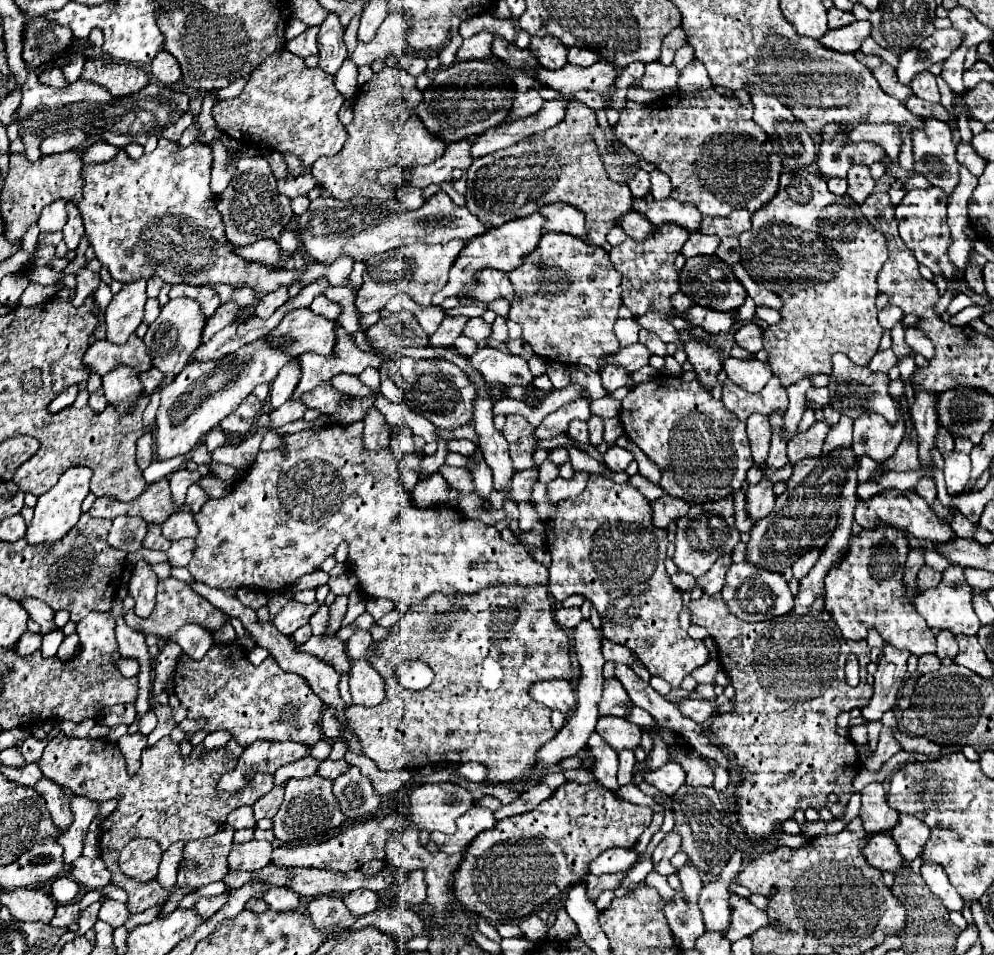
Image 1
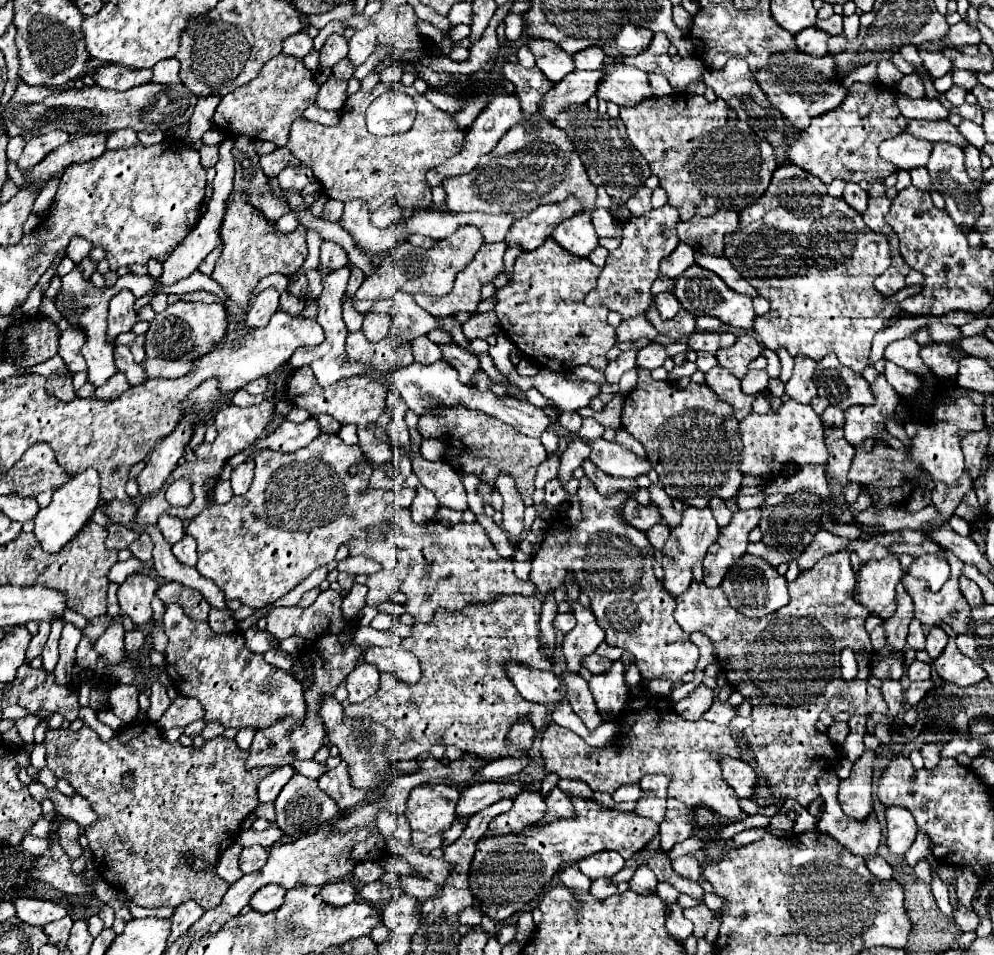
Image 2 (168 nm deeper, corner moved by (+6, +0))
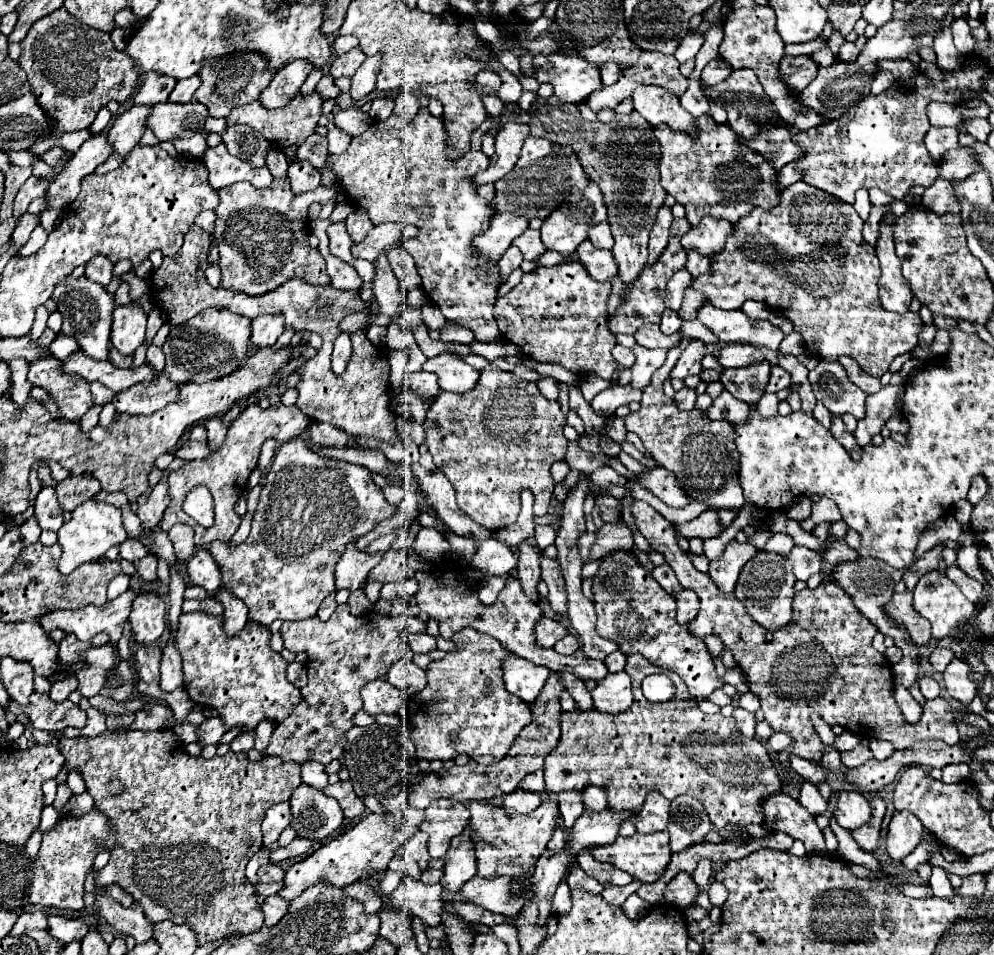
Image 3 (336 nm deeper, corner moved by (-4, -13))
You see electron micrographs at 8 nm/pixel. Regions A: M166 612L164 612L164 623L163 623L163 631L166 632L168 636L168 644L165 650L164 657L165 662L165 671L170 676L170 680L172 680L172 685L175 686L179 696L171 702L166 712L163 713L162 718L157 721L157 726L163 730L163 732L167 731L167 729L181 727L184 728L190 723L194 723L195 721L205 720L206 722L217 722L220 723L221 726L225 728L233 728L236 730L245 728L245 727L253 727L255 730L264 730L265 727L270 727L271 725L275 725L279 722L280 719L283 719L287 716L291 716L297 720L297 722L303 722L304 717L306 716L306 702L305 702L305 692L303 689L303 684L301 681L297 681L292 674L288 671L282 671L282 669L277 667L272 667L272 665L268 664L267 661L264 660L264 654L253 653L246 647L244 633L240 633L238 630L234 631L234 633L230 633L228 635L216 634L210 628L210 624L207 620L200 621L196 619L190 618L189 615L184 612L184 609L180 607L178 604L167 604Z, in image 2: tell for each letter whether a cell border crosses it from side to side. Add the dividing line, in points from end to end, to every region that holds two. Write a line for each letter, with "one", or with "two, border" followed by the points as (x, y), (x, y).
A: two, border (179, 694), (194, 697), (203, 707), (205, 719)

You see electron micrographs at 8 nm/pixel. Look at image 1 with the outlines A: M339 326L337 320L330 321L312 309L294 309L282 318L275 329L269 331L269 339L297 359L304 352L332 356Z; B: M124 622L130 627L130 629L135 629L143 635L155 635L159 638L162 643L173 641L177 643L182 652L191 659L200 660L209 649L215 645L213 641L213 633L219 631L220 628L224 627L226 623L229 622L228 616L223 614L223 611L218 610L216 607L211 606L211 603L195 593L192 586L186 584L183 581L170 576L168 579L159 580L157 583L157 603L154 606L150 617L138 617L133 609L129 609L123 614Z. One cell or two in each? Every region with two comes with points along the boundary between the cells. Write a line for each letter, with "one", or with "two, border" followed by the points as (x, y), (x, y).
A: one
B: two, border (212, 633), (195, 622), (186, 623), (171, 637), (172, 640)

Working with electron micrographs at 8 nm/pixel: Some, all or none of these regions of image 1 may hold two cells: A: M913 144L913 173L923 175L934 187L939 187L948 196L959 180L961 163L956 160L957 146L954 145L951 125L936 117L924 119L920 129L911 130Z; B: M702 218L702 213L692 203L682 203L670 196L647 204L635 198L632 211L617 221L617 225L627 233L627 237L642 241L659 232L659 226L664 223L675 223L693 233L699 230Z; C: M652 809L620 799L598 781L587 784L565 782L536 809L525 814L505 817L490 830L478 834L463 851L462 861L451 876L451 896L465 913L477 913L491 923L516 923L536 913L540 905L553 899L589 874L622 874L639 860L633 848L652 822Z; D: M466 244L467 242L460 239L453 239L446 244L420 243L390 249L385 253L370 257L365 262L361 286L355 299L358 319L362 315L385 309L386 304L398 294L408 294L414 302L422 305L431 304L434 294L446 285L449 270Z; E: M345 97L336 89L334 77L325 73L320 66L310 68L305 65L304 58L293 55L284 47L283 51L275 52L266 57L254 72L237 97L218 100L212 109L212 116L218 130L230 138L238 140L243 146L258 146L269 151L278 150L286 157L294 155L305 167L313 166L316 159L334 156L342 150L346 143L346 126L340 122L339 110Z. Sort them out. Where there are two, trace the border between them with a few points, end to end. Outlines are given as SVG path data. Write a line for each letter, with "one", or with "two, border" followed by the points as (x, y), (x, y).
A: one
B: two, border (632, 210), (641, 212), (654, 224), (659, 225)
C: two, border (632, 848), (610, 847), (604, 850), (589, 865), (590, 873)
D: one
E: one

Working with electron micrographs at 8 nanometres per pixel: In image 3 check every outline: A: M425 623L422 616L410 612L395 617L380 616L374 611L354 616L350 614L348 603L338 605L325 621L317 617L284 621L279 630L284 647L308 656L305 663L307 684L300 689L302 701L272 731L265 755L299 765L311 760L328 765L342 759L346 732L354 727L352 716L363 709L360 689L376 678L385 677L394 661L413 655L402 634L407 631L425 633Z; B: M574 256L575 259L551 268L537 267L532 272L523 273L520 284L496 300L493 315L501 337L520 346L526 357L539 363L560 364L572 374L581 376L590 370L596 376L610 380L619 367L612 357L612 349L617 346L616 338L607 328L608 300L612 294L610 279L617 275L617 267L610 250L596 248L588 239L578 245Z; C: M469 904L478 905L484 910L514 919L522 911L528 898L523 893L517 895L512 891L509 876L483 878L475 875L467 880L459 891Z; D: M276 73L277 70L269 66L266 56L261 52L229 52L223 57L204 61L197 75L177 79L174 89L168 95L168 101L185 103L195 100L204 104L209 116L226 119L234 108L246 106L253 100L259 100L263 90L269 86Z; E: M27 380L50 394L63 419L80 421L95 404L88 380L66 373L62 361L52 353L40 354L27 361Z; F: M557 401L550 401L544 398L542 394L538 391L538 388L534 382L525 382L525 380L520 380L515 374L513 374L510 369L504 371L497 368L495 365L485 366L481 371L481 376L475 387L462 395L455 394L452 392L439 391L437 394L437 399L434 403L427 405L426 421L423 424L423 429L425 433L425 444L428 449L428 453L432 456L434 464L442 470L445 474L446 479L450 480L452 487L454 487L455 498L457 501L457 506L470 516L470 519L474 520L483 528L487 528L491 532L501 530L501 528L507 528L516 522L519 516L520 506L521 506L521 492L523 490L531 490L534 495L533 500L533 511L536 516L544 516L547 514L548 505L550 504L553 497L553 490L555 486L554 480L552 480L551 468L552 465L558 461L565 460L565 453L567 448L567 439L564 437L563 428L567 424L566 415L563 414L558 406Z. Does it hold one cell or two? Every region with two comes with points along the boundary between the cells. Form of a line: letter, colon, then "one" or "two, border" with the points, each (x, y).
A: one
B: two, border (575, 258), (591, 278), (598, 281), (609, 281)
C: one
D: two, border (197, 74), (200, 82), (193, 93), (192, 97), (194, 99)
E: one
F: one

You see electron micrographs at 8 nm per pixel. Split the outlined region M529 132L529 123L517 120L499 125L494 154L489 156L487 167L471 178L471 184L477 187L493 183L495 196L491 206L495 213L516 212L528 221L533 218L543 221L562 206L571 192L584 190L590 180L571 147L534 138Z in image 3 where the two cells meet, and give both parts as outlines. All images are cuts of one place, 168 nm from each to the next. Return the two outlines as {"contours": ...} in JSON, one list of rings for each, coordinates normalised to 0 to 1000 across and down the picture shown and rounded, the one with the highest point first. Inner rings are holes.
{"contours":[[[[511,126],[502,131],[502,136],[498,140],[497,161],[492,163],[490,175],[482,178],[474,186],[474,193],[477,196],[495,193],[513,180],[523,164],[525,152],[532,138],[532,129],[524,129],[520,126]]],[[[532,141],[527,147],[523,164],[517,176],[506,186],[497,190],[498,205],[494,216],[498,223],[519,222],[531,231],[536,228],[546,231],[554,222],[565,216],[574,201],[578,198],[588,199],[593,191],[581,163],[574,154]]]]}

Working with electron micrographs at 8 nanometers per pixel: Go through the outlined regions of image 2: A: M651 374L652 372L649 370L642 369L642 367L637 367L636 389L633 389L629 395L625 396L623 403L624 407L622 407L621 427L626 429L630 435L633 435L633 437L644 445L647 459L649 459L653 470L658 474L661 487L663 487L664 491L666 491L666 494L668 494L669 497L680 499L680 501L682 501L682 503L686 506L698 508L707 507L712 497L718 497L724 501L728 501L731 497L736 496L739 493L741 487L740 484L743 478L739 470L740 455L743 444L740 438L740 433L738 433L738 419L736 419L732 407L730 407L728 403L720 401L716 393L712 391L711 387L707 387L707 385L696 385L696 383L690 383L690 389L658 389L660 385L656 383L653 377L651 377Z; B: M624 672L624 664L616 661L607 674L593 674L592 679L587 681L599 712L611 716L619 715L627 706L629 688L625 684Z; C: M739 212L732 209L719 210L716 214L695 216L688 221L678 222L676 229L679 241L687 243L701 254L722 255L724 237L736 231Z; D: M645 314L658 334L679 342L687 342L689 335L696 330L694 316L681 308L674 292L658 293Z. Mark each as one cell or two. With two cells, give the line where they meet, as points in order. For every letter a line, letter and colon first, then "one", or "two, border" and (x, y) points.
A: one
B: one
C: one
D: two, border (654, 305), (654, 308), (664, 320), (671, 318), (681, 308)

